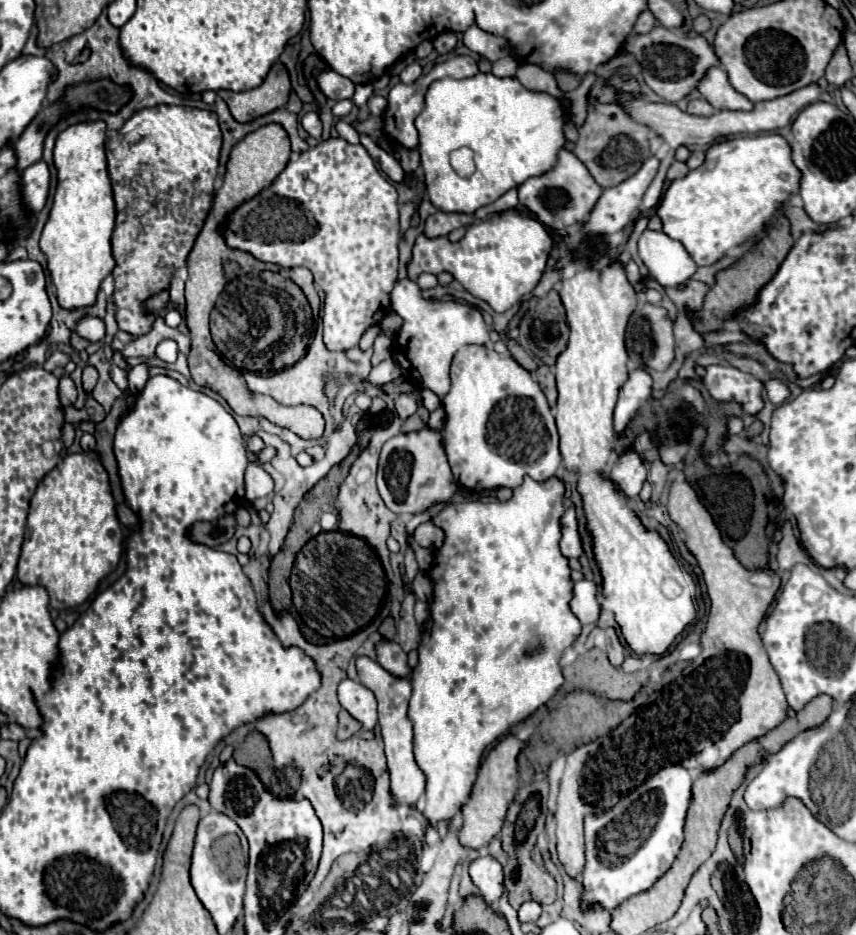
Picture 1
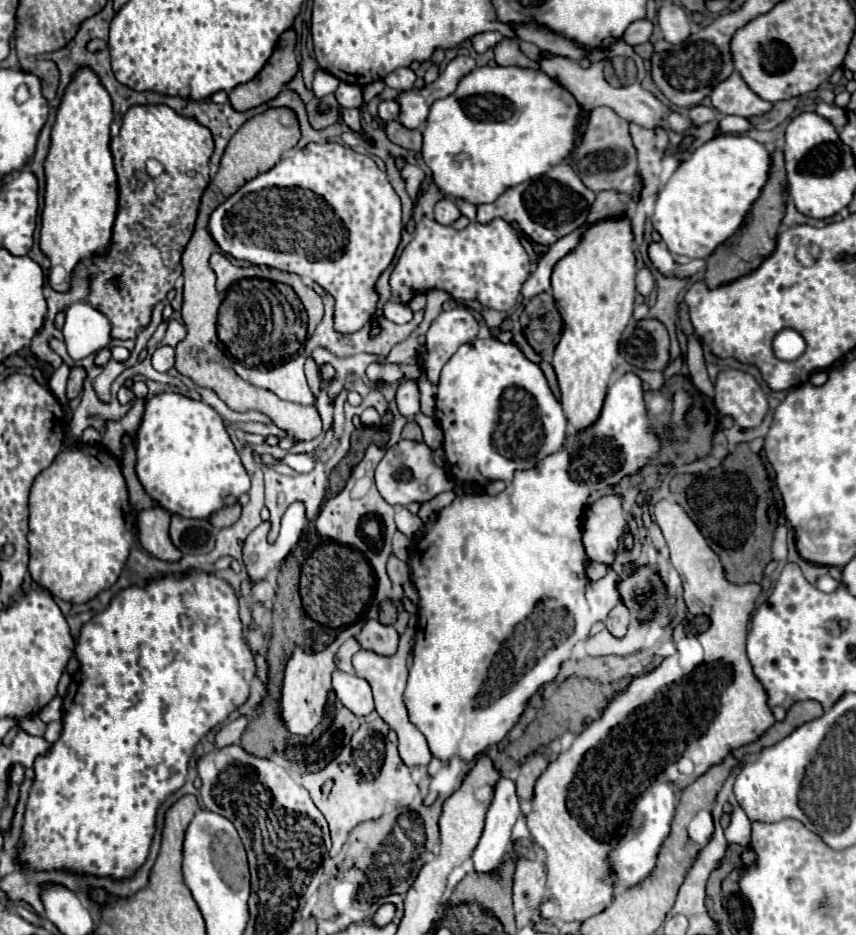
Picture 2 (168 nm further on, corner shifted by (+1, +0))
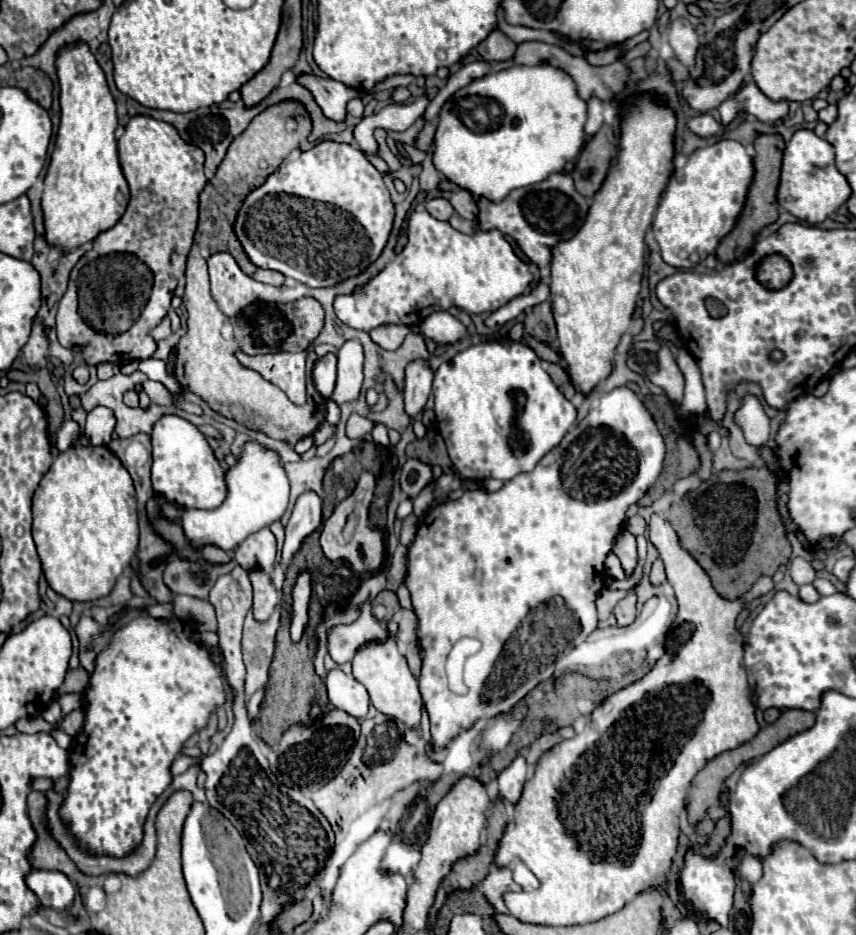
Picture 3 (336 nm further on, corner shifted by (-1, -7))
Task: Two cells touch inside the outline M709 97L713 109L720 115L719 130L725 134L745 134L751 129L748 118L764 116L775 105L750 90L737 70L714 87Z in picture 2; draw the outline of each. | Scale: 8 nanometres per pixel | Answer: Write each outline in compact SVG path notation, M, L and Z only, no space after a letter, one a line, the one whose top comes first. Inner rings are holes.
M734 70L724 82L720 82L718 86L714 87L709 97L711 105L718 115L736 115L746 119L753 116L764 116L775 105L750 90L737 70Z
M720 115L719 120L719 130L721 133L725 134L745 134L749 129L751 129L751 124L749 120L736 115Z

